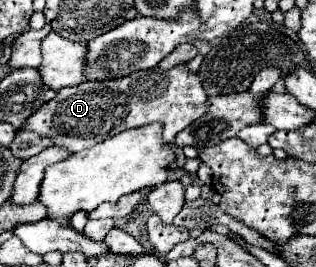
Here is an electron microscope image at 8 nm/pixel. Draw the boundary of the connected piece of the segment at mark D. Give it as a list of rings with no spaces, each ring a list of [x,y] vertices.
[[[185,65],[173,67],[169,71],[155,67],[121,79],[87,81],[75,87],[59,89],[51,101],[43,103],[31,117],[27,117],[21,129],[49,137],[53,147],[61,147],[71,153],[93,147],[95,143],[125,129],[135,129],[149,123],[161,123],[163,143],[173,143],[179,131],[197,121],[207,111],[205,103],[207,95],[199,77],[189,73]]]

